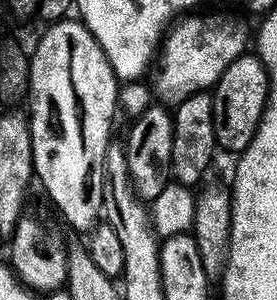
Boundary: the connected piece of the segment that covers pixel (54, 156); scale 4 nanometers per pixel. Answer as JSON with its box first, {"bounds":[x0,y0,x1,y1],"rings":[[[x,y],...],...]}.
{"bounds":[28,19,120,234],"rings":[[[81,19],[58,20],[42,37],[38,40],[34,52],[30,56],[30,94],[28,97],[28,115],[30,118],[30,133],[32,134],[32,158],[34,159],[34,175],[37,183],[42,183],[42,188],[46,191],[46,196],[58,207],[58,212],[75,228],[78,232],[89,234],[98,227],[100,217],[104,212],[104,189],[106,187],[106,152],[109,150],[112,137],[110,137],[110,127],[114,124],[114,111],[119,111],[119,89],[120,81],[115,76],[104,50],[96,42],[96,38]]]}

